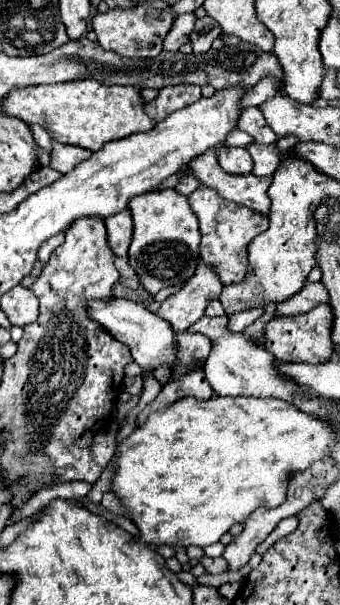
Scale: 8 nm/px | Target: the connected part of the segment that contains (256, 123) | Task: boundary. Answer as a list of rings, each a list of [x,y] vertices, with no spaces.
[[[259,106],[245,108],[243,114],[239,116],[239,124],[237,126],[241,130],[245,130],[247,134],[251,134],[257,144],[273,144],[273,142],[277,142],[277,136],[267,126],[267,120],[265,120],[265,116],[263,116]]]

